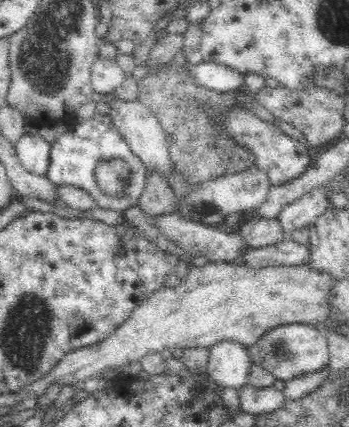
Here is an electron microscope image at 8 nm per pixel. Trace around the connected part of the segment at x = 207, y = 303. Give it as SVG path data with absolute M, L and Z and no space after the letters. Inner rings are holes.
M139 206L128 209L124 216L160 249L183 260L189 269L187 279L175 288L165 287L147 296L104 341L69 351L44 376L16 391L23 394L24 399L41 397L55 385L61 388L75 386L86 379L98 378L109 369L117 370L128 363L140 362L149 353L196 348L210 350L221 341L249 347L267 330L296 323L313 326L317 321L332 317L326 304L330 275L313 271L306 264L251 269L236 263L211 261L199 268L192 263L191 253L163 234L157 220L143 214Z

